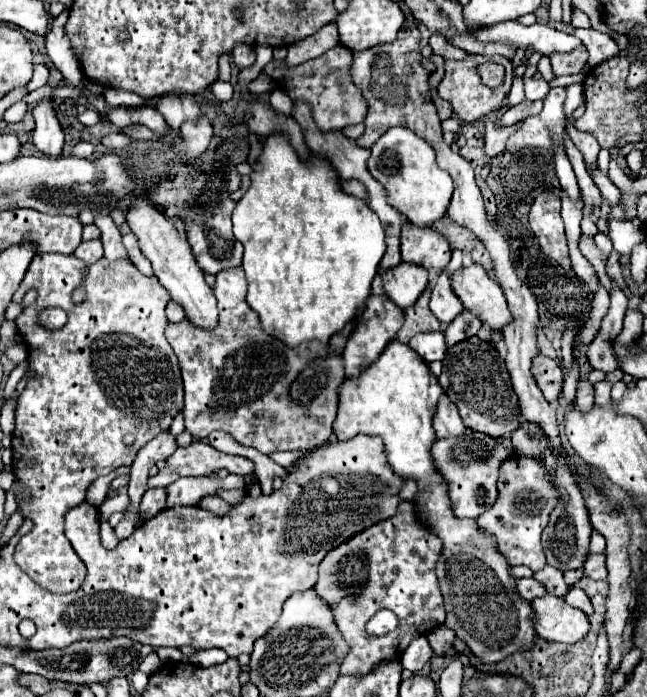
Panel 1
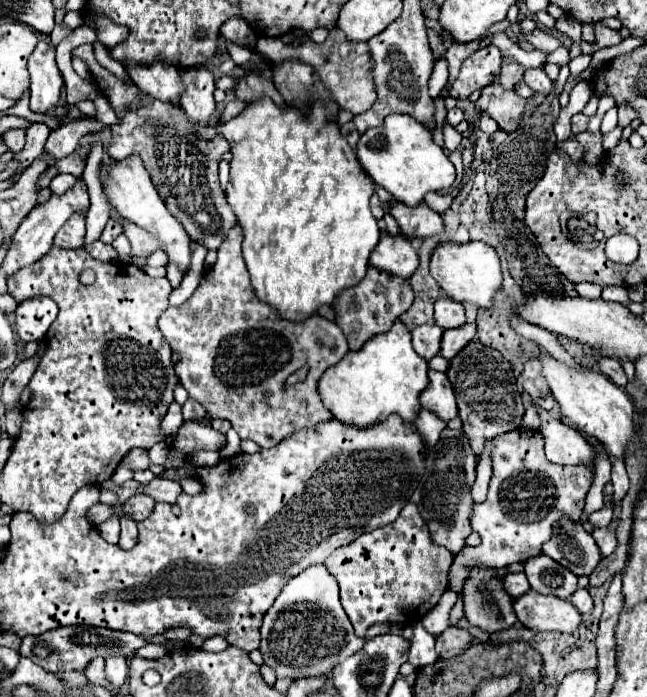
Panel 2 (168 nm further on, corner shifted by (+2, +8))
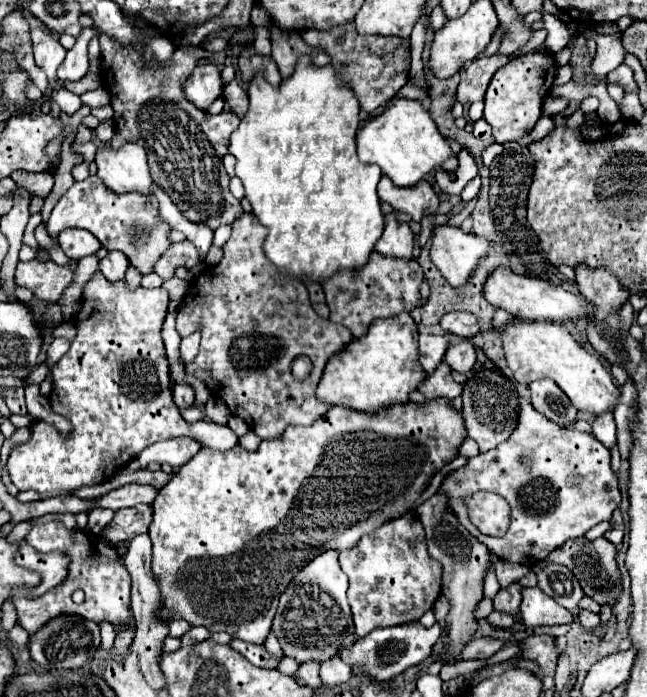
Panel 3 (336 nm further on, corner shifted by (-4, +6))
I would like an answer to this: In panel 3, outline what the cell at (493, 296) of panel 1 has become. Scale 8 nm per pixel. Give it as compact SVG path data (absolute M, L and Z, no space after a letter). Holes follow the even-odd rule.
M434 226L430 258L454 288L460 288L468 282L470 274L474 272L476 264L486 256L486 252L488 240L466 234L458 226Z

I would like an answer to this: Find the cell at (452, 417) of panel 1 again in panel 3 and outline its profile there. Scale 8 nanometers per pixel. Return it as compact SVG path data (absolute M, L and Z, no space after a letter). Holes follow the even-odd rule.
M440 362L436 372L426 376L426 380L422 380L418 390L428 400L434 400L434 398L440 398L440 396L446 396L446 398L452 400L452 398L462 394L462 386L452 380L452 370L450 370L450 366L446 362Z

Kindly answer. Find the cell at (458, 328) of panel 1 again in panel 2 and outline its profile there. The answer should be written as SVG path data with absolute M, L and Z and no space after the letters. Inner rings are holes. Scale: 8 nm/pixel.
M464 324L464 326L458 326L458 328L452 328L452 330L444 330L444 336L442 336L442 350L440 354L450 360L452 356L456 356L470 340L474 340L476 336L476 324Z

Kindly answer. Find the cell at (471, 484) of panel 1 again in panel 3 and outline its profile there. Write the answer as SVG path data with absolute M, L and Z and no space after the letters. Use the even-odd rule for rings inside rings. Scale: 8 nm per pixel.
M436 494L428 502L424 502L418 508L418 518L422 520L426 530L428 554L442 564L442 594L450 602L450 612L446 616L446 628L444 628L446 640L438 660L452 664L460 660L460 652L464 644L468 644L474 638L474 632L478 630L478 618L474 616L474 610L484 598L484 578L486 578L486 570L492 566L492 560L488 548L480 544L474 536L470 536L468 530L450 512L446 504L446 496Z

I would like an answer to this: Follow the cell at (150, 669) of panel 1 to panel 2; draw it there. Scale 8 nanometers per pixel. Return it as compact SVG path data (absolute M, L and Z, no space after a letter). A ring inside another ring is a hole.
M148 644L138 650L138 656L146 660L156 660L156 658L162 658L164 654L166 654L166 648L162 644Z

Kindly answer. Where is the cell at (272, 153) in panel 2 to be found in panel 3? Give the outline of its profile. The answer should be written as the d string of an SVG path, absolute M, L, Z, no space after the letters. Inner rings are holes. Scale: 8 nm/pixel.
M304 56L298 62L298 68L294 68L294 76L288 76L286 80L282 80L282 84L278 84L278 88L274 88L272 84L266 84L266 80L250 80L248 100L250 100L250 108L248 108L246 116L240 120L238 128L232 132L228 148L232 150L230 154L236 158L236 176L244 184L246 200L252 204L252 212L256 214L260 224L264 224L268 228L268 236L264 242L264 252L266 252L268 260L284 274L292 274L294 278L300 278L302 274L306 274L314 282L320 282L342 268L364 266L368 262L370 252L374 250L374 244L382 236L382 228L384 228L384 214L380 210L380 198L376 194L376 186L378 186L382 172L376 164L362 164L356 156L356 130L360 124L360 118L358 118L360 104L358 104L358 98L354 96L352 88L348 86L346 76L338 76L334 72L332 64L314 68L314 64L310 64L310 60L306 60L306 56Z

